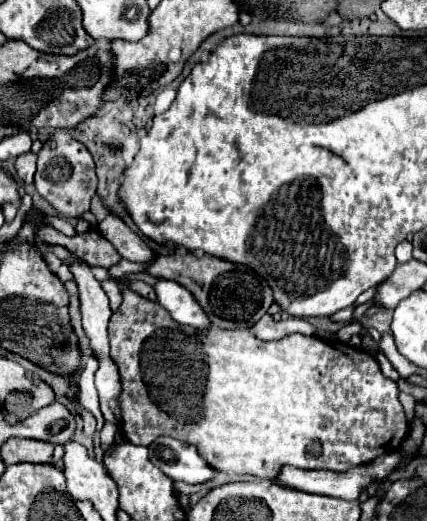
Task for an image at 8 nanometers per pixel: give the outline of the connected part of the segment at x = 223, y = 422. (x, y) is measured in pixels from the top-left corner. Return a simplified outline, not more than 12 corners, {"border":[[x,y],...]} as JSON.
{"border":[[121,288],[131,444],[227,474],[397,450],[397,384],[349,342],[195,330]]}

